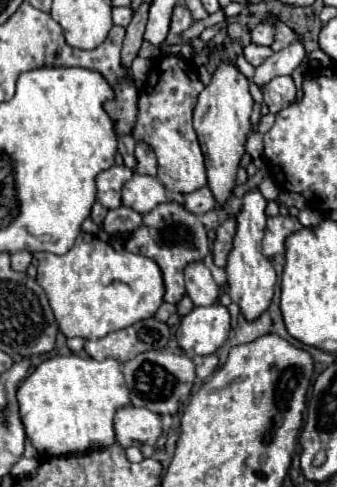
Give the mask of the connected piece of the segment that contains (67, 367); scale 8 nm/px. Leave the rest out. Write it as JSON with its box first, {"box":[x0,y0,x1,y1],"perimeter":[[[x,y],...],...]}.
{"box":[17,354,129,456],"perimeter":[[[83,354],[53,356],[41,362],[17,390],[21,420],[31,444],[45,456],[99,450],[115,442],[113,416],[129,404],[129,390],[115,358],[95,360]]]}

